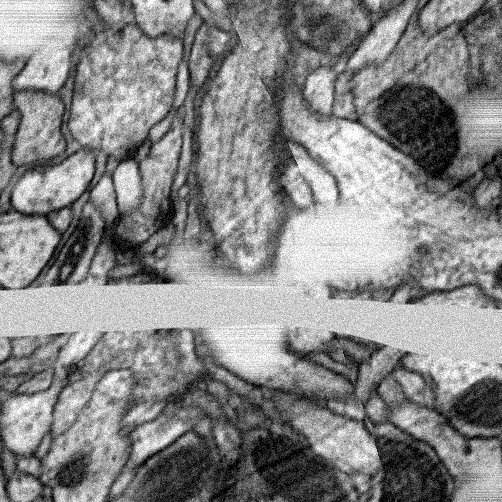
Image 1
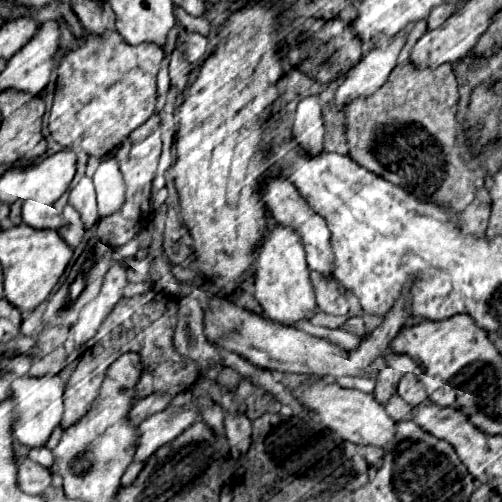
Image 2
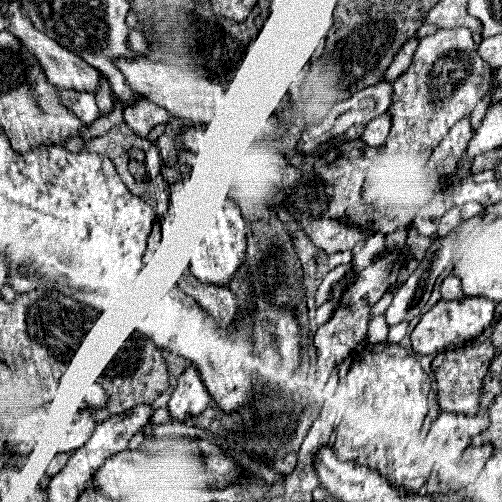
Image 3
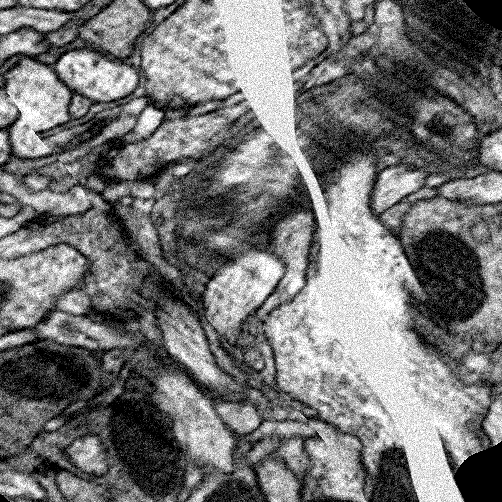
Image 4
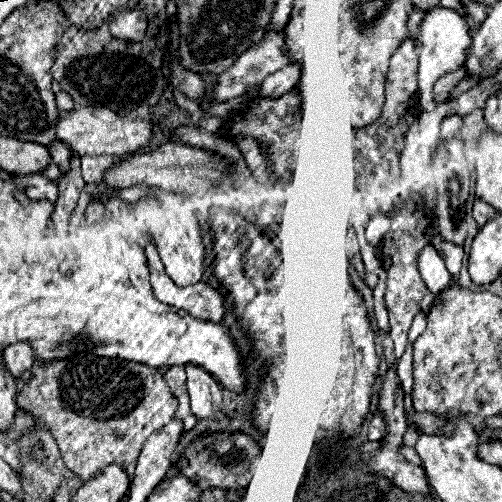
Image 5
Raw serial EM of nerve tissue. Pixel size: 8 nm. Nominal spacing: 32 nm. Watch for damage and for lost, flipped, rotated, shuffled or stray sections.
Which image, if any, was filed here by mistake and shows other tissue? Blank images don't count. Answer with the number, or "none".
none

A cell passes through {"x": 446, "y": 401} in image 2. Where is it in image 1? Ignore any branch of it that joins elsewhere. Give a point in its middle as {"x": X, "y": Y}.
{"x": 414, "y": 386}

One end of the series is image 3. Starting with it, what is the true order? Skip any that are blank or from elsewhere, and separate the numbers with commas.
3, 4, 5, 1, 2

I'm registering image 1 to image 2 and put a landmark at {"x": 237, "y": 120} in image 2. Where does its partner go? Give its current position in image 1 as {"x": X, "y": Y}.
{"x": 256, "y": 113}

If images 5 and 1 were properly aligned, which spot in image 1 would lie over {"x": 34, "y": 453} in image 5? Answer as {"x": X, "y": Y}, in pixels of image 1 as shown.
{"x": 495, "y": 71}

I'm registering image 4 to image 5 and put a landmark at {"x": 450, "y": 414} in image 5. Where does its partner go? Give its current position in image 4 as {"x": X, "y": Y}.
{"x": 317, "y": 10}

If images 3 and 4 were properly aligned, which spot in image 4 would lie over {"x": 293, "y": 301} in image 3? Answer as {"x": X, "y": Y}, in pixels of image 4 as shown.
{"x": 207, "y": 194}

